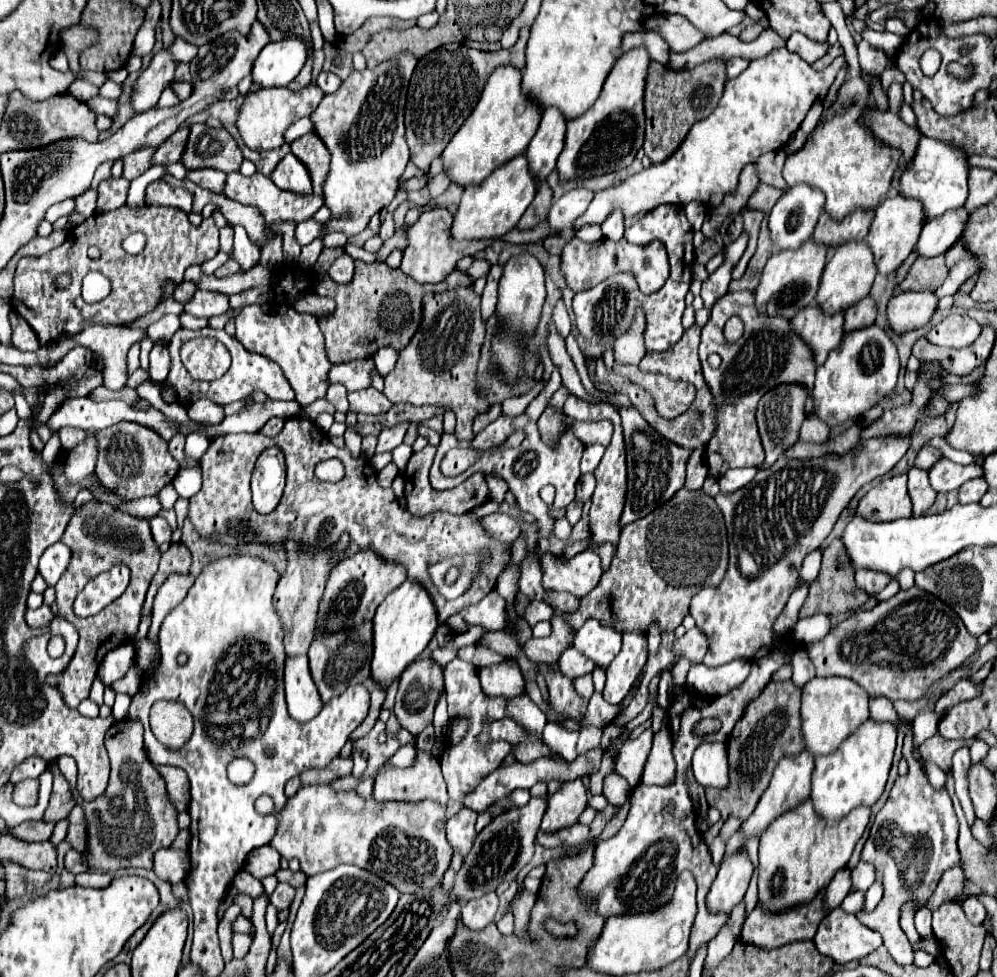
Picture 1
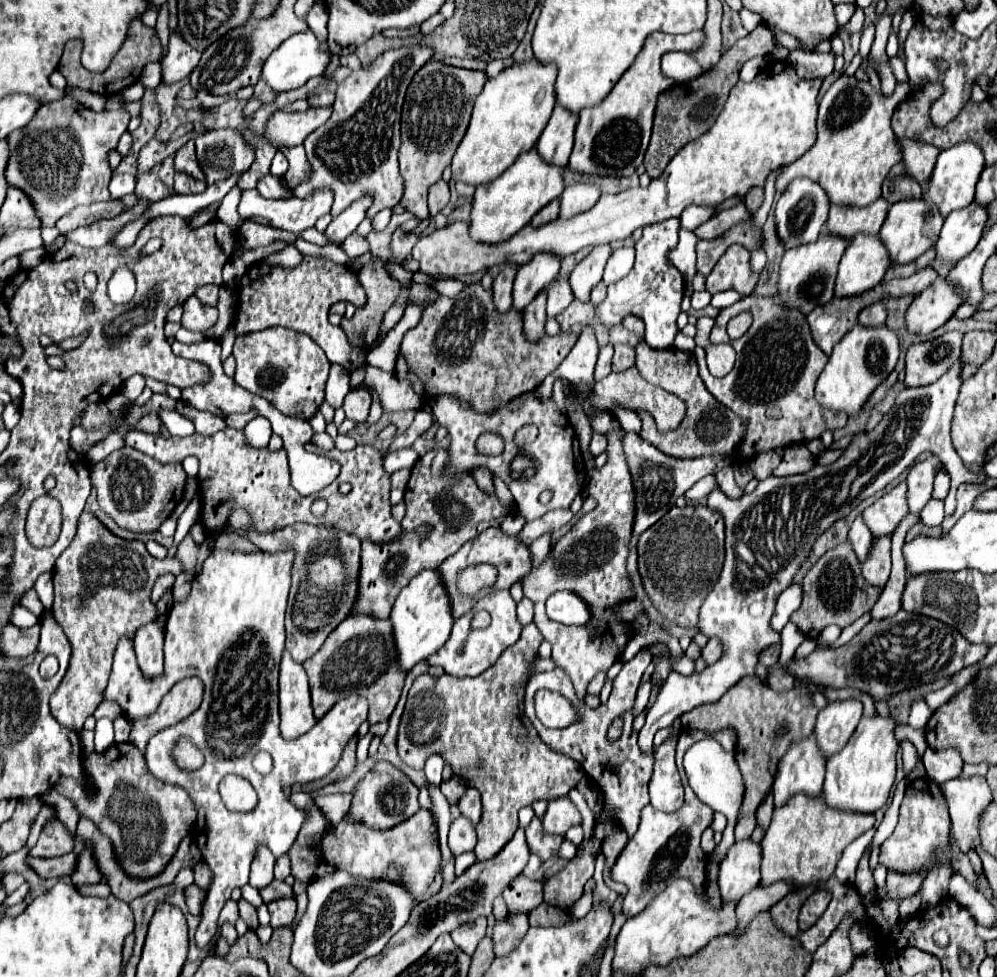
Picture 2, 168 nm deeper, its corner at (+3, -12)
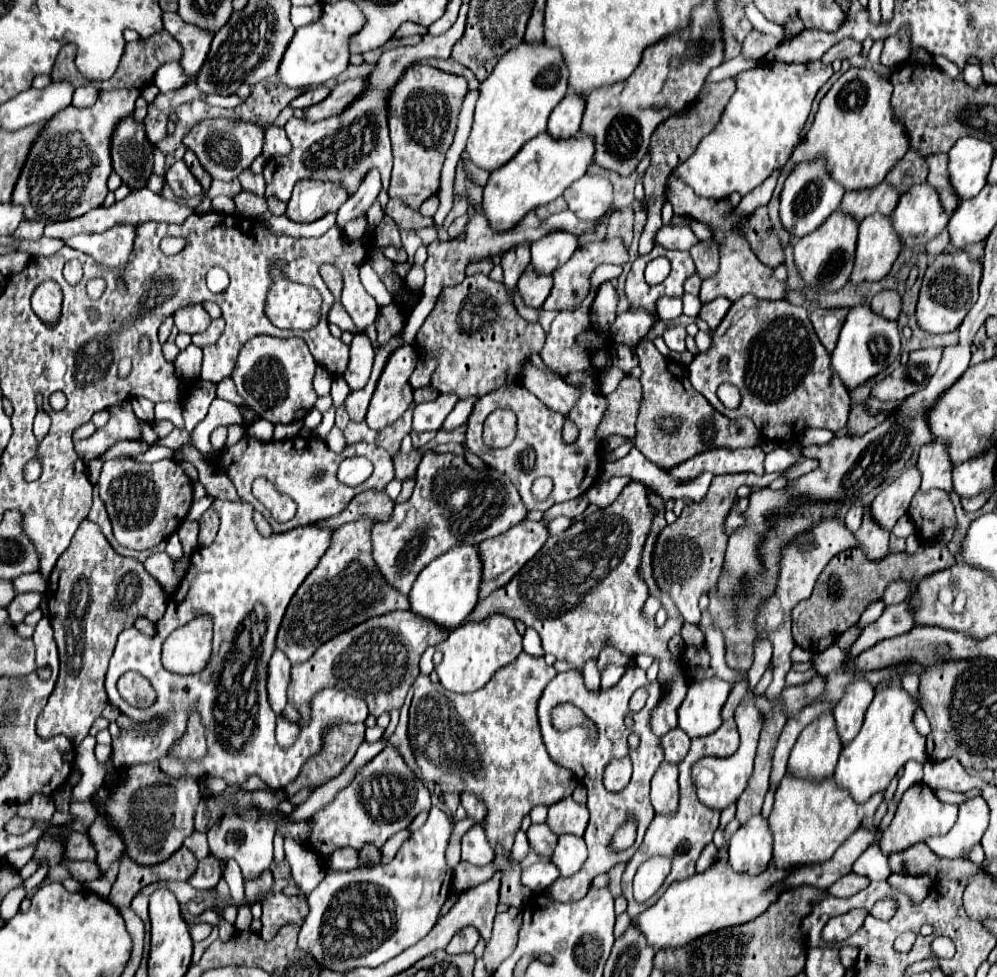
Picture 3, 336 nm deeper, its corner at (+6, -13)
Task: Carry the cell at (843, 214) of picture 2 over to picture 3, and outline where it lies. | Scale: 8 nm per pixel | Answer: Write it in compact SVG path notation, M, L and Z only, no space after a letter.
M883 181L875 189L847 191L841 199L839 211L845 215L851 215L855 221L863 221L865 217L869 217L877 211L881 215L891 215L897 201L899 201L899 193Z

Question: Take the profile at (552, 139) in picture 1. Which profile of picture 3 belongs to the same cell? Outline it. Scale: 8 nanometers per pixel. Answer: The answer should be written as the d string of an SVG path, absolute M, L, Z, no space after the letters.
M567 93L563 101L551 111L547 133L555 139L567 139L579 131L581 117L585 109L585 99L575 97L575 93Z

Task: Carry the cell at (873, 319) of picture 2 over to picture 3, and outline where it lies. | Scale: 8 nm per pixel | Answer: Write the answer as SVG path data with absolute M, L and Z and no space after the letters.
M881 291L871 301L871 311L885 319L897 319L899 309L901 309L901 297L895 291Z

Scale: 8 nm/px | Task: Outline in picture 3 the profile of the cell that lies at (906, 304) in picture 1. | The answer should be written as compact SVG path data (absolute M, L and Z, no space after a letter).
M957 251L955 255L943 253L933 259L927 267L927 273L921 283L919 301L915 309L919 329L927 333L949 333L957 329L967 315L967 309L975 303L977 289L981 281L981 263L977 259L969 259L965 251Z

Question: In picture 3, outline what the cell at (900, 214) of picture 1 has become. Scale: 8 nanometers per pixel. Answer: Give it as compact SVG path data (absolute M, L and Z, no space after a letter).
M927 183L915 185L907 193L903 193L895 211L891 213L893 229L897 231L897 235L901 239L901 245L905 249L917 249L921 245L927 245L929 241L933 241L947 227L947 221L949 221L949 215L945 213L943 205L939 205L937 193L933 189L929 189Z

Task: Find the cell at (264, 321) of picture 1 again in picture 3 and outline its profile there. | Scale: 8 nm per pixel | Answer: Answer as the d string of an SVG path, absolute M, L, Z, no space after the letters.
M257 335L247 341L247 345L243 345L231 377L243 401L263 419L271 423L295 423L303 421L317 401L317 393L313 389L315 369L317 363L301 337L281 339Z

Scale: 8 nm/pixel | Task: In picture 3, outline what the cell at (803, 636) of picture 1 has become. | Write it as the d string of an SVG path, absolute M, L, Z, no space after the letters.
M877 601L875 605L869 605L869 609L861 615L861 619L859 619L859 623L857 623L857 627L867 627L869 623L873 623L881 613L883 613L883 607L885 607L885 603L883 601Z

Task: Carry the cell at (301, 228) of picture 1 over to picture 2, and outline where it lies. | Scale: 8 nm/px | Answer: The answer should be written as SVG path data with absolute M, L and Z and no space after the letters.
M364 196L362 200L350 204L350 208L346 208L330 222L324 234L334 242L346 240L346 236L350 236L358 228L358 224L366 218L366 208L370 208L370 196Z

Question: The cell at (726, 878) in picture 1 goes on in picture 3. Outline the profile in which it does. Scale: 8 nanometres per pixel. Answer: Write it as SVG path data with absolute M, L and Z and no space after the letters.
M753 817L741 825L729 841L729 865L733 871L747 871L751 877L763 873L771 861L771 831L767 819Z

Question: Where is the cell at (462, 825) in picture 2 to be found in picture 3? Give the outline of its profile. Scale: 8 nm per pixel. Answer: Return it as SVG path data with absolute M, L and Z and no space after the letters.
M473 825L465 835L463 835L463 845L461 845L461 857L473 865L485 865L495 857L495 851L487 843L487 837L481 829L481 825Z

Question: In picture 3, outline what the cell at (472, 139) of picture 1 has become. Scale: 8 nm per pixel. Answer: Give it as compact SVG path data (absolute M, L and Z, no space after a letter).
M519 43L515 49L509 49L499 59L493 73L481 83L481 95L475 107L475 121L465 149L469 159L479 169L485 171L495 171L501 165L505 165L529 139L545 133L547 117L555 109L555 105L565 97L565 93L567 93L567 67L563 65L559 49L547 49L543 43L541 45Z

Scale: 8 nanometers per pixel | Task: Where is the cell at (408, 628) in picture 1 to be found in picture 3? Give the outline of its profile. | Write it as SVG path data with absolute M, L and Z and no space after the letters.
M455 547L441 555L439 559L433 559L415 579L411 591L409 591L409 611L433 621L441 629L457 629L473 611L477 603L477 585L481 579L481 561L477 555L477 547Z

